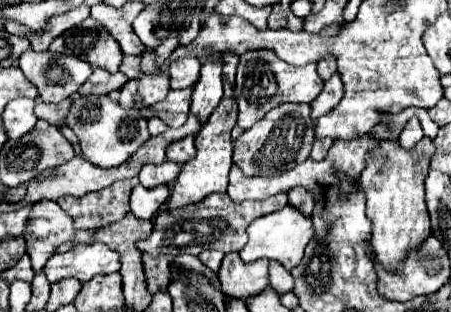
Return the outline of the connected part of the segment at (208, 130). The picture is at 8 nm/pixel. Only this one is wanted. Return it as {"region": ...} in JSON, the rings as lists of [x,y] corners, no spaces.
{"region":[[[223,53],[224,60],[224,98],[222,102],[216,106],[216,110],[210,114],[210,118],[206,120],[206,124],[202,126],[200,134],[196,136],[196,156],[192,160],[188,160],[182,166],[180,176],[174,182],[172,188],[172,196],[168,198],[168,210],[176,210],[176,208],[184,208],[196,202],[202,202],[206,196],[210,196],[212,192],[226,192],[228,188],[228,172],[232,168],[232,140],[230,140],[230,132],[236,126],[236,114],[238,114],[238,106],[234,100],[234,74],[236,74],[236,64],[239,62],[239,56]]]}

